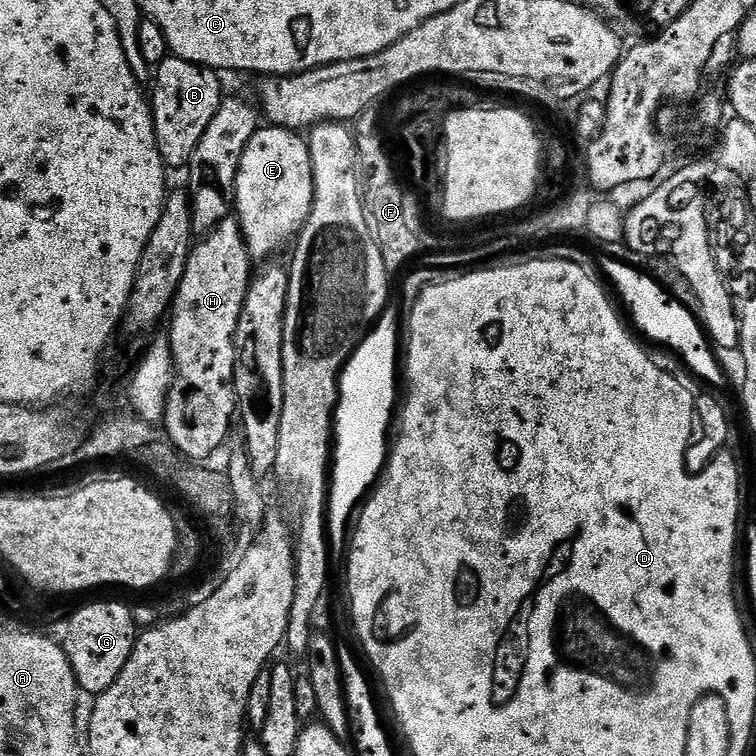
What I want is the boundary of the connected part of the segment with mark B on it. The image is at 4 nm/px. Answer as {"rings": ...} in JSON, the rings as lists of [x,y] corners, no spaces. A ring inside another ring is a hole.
{"rings":[[[171,54],[155,65],[154,80],[155,76],[152,92],[150,88],[150,107],[160,157],[168,168],[187,168],[198,142],[202,142],[202,134],[206,134],[206,126],[214,122],[220,101],[225,99],[226,92],[220,89],[221,77],[213,69]]]}

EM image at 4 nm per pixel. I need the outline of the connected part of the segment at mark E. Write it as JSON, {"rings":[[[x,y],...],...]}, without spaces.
{"rings":[[[257,127],[238,166],[234,201],[234,216],[240,222],[253,261],[267,261],[287,240],[296,240],[312,212],[313,200],[314,178],[307,139],[291,128]]]}

